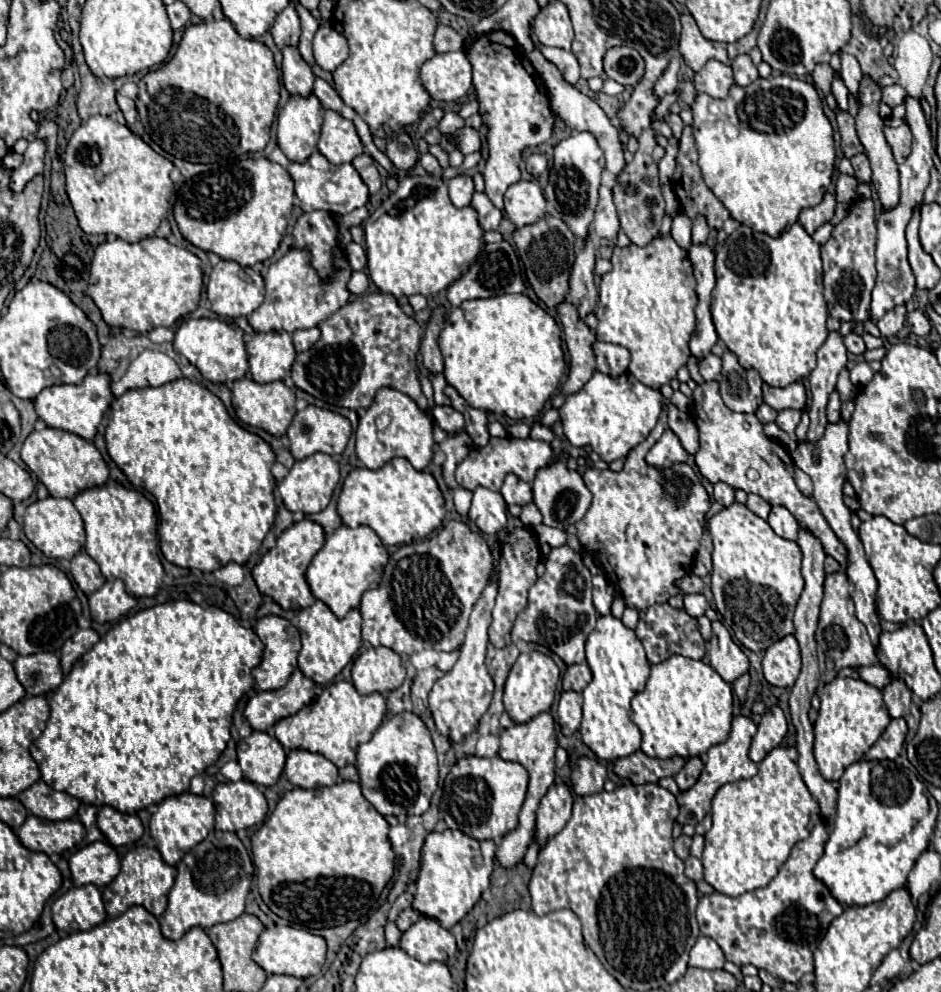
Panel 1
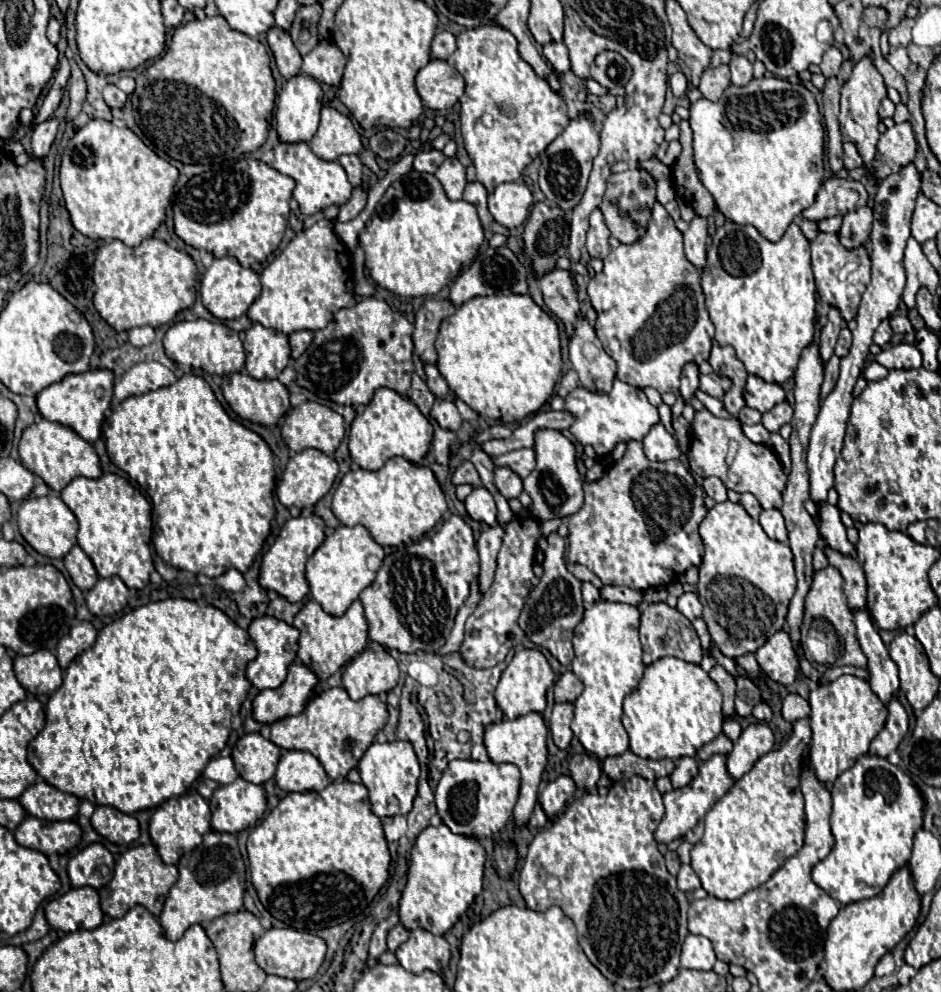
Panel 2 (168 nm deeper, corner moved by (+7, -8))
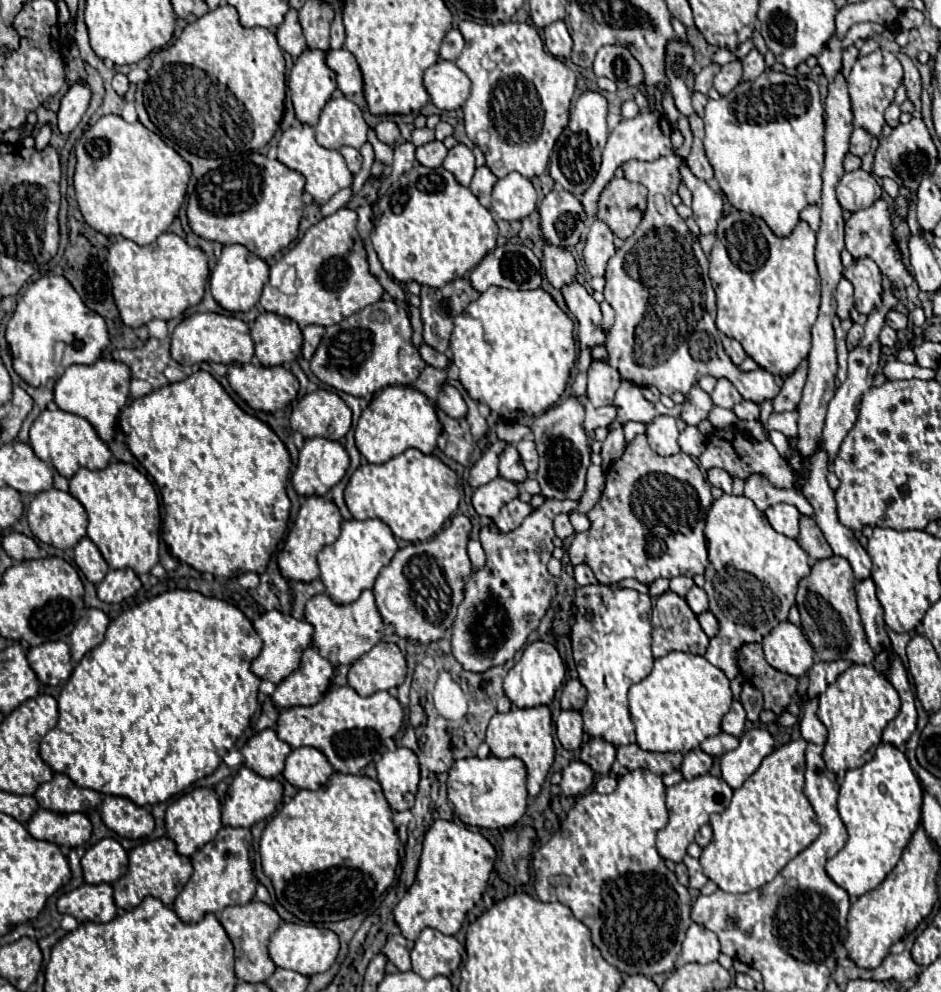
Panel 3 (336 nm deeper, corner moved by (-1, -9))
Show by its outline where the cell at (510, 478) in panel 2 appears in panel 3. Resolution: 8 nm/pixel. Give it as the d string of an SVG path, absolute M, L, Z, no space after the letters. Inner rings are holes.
M507 445L499 455L499 475L511 481L519 481L519 483L527 479L527 471L523 469L521 457L513 445Z

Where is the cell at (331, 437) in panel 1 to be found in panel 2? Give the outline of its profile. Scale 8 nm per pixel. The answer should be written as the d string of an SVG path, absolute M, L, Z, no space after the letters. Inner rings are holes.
M303 402L285 416L281 436L295 454L315 448L329 456L339 448L345 436L345 424L331 408L315 402Z

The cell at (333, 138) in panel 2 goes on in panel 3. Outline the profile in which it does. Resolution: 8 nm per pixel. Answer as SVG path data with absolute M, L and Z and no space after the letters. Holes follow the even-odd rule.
M345 97L329 99L315 125L315 137L327 149L339 149L343 145L359 149L367 141L367 123L353 101Z

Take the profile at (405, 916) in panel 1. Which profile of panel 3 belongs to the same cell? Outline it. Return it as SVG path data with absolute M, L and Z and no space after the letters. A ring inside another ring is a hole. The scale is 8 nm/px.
M391 935L387 943L381 947L381 953L391 961L399 971L409 971L411 969L411 959L409 953L413 949L413 941L405 939L403 935Z

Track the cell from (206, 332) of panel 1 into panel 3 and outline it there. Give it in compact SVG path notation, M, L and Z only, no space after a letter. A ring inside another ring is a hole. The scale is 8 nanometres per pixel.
M195 313L185 317L171 335L171 357L181 365L195 365L201 361L207 361L207 363L215 361L223 365L229 365L233 361L249 363L253 355L255 351L249 335L249 325L233 315Z

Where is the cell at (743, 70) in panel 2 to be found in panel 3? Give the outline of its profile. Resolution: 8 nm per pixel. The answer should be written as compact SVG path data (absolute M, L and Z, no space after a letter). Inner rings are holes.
M755 47L749 51L749 55L741 63L743 63L743 79L745 81L753 81L755 77L759 77L765 71L763 55Z

